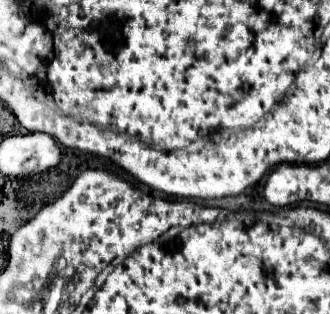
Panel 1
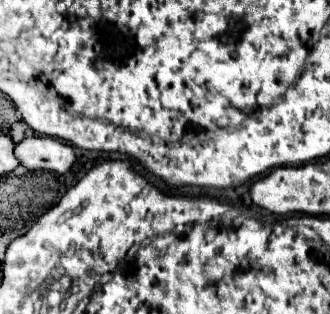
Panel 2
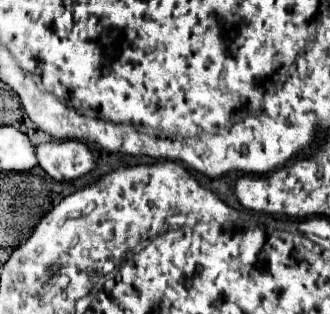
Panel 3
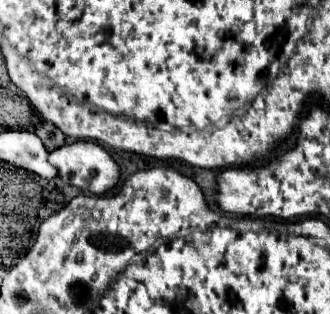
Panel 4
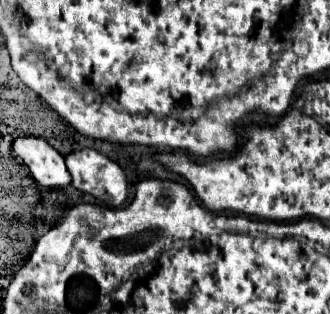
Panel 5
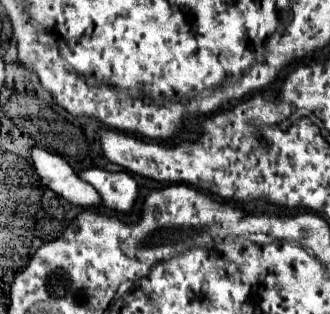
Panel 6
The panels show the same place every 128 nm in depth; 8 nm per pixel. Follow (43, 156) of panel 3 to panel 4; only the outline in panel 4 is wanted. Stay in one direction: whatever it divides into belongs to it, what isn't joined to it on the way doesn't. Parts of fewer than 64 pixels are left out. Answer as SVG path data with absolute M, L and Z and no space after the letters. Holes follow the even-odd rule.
M80 140L80 142L74 142L74 144L64 144L64 146L56 148L56 150L52 150L48 154L48 160L58 170L58 178L64 184L78 186L78 188L88 190L92 194L104 194L106 190L116 186L116 182L120 178L118 164L112 160L112 156L100 144L90 142L90 140Z

